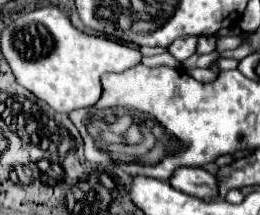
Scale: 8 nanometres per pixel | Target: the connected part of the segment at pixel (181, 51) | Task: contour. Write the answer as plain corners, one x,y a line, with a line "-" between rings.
193,36
177,38
177,40
167,48
167,52
169,52
175,60
183,62
183,60
187,60
191,54
195,54
195,44
197,44
197,38
193,38

